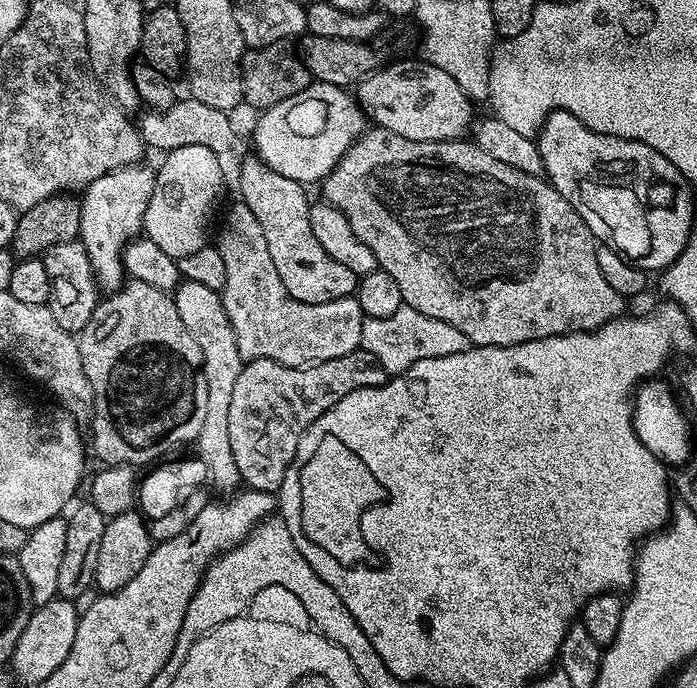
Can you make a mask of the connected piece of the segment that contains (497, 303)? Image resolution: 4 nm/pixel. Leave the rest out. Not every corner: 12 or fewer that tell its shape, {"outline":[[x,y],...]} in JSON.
{"outline":[[372,126],[324,177],[469,345],[625,311],[544,176]]}

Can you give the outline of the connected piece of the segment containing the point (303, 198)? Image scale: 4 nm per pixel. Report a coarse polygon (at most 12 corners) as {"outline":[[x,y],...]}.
{"outline":[[255,154],[239,199],[298,302],[353,295],[357,274],[310,226],[305,185]]}

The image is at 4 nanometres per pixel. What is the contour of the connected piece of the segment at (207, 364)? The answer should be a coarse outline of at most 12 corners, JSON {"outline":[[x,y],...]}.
{"outline":[[184,280],[178,314],[204,359],[195,455],[216,488],[241,487],[230,401],[242,361],[221,293]]}

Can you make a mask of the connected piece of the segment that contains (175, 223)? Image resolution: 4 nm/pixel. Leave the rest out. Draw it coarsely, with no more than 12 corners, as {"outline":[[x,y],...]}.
{"outline":[[206,146],[167,153],[144,215],[177,258],[205,247],[224,188]]}

